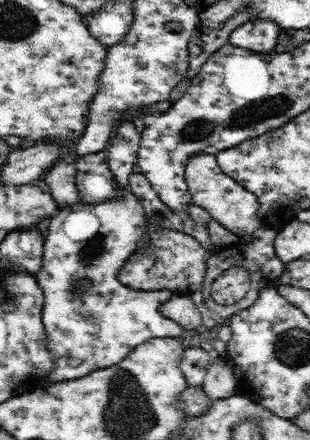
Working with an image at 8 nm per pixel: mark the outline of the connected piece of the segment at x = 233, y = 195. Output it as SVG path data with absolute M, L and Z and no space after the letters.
M196 154L188 160L185 169L187 188L192 194L194 205L210 213L210 217L227 228L234 235L252 235L261 226L259 219L260 202L256 195L246 190L230 176L224 174L217 163L215 154Z

